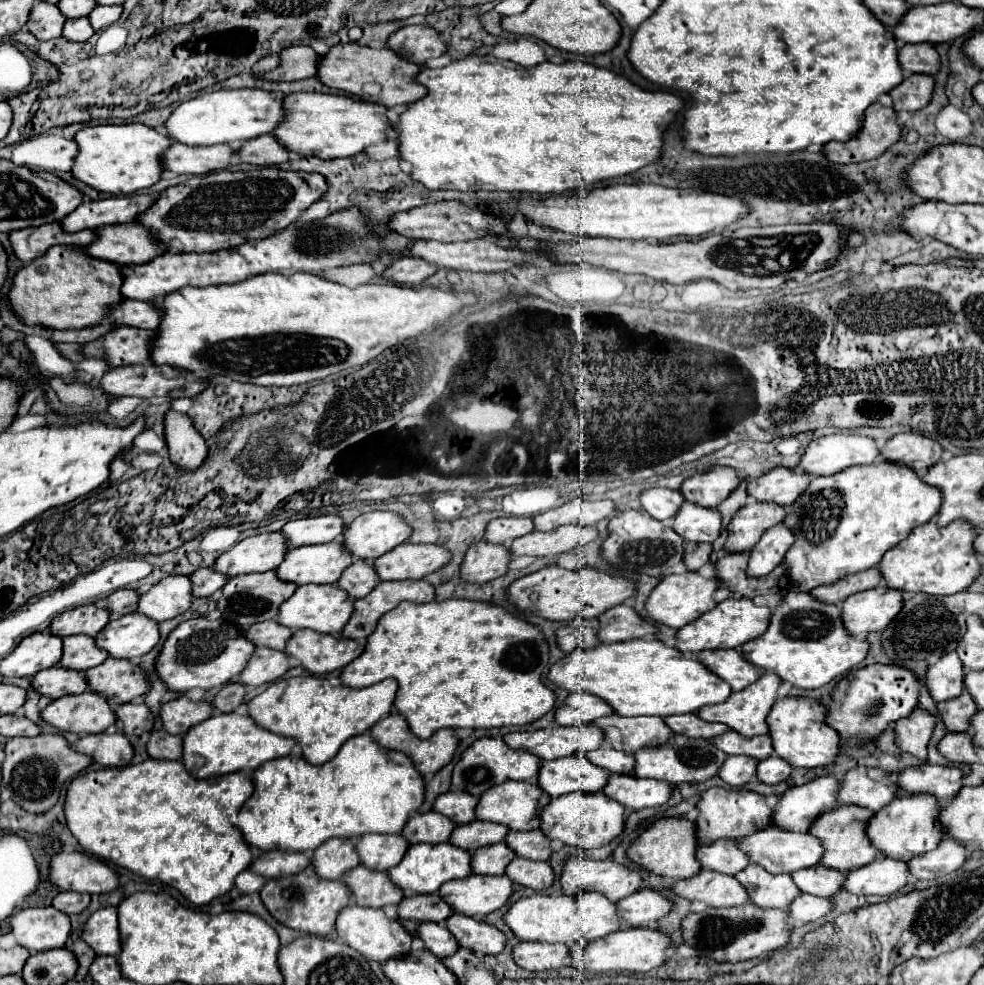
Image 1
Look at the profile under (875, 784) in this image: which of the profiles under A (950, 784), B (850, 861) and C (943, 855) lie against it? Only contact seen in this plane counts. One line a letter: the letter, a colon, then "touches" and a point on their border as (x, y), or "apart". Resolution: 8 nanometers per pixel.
A: touches (896, 786)
B: touches (857, 805)
C: apart

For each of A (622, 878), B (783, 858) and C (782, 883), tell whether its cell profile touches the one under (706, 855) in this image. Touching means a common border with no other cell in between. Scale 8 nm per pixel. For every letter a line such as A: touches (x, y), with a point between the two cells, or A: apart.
A: apart
B: touches (743, 851)
C: touches (742, 870)

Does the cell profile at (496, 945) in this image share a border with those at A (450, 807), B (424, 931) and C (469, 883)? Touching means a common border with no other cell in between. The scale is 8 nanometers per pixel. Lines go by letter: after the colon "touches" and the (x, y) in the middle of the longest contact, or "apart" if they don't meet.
A: apart
B: touches (452, 935)
C: touches (462, 913)

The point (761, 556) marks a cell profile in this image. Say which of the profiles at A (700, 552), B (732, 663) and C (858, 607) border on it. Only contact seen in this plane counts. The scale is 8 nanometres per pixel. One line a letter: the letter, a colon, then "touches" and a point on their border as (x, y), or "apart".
A: apart
B: apart
C: apart

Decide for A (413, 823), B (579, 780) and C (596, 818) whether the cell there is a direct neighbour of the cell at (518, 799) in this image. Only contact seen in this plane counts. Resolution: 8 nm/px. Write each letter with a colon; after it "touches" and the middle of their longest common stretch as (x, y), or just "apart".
A: apart
B: touches (541, 789)
C: touches (541, 811)

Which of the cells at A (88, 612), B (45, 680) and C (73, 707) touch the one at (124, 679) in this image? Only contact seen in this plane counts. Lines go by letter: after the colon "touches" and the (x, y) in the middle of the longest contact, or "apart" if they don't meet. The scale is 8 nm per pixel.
A: apart
B: touches (86, 680)
C: touches (103, 696)

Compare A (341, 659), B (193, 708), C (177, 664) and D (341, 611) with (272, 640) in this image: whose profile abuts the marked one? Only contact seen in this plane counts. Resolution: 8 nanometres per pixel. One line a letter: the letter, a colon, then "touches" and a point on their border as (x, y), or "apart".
A: touches (288, 640)
B: apart
C: touches (247, 638)
D: touches (283, 625)

